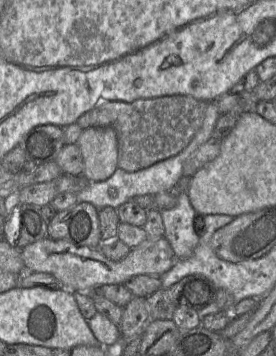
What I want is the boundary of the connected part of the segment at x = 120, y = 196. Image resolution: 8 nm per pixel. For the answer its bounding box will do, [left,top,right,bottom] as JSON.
[76,102,220,210]

